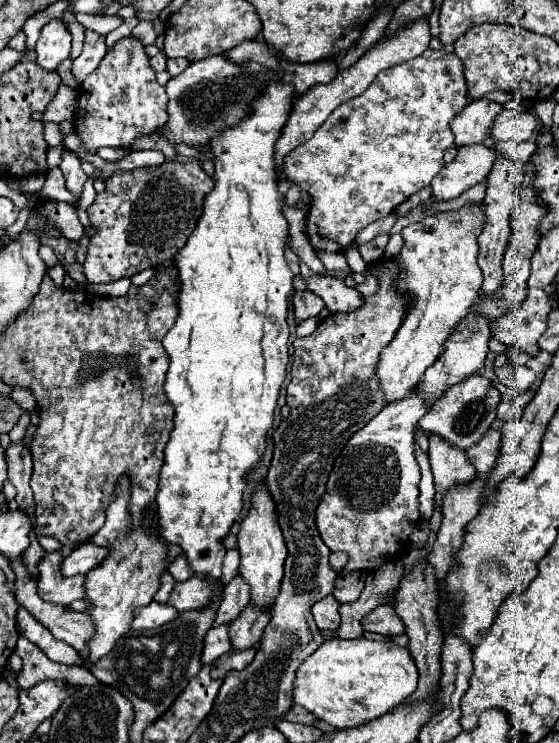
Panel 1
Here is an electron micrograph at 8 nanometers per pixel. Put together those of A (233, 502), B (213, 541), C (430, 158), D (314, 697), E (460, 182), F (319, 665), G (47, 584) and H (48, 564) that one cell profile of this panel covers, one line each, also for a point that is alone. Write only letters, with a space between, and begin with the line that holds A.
A B
C
D F
E
G H

